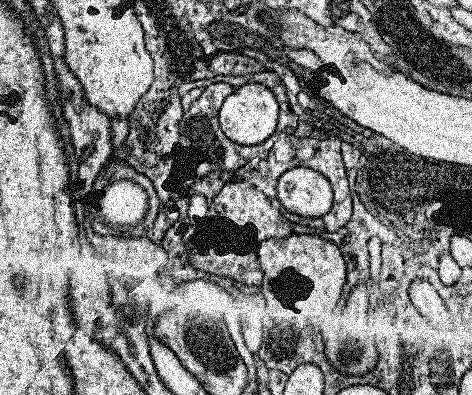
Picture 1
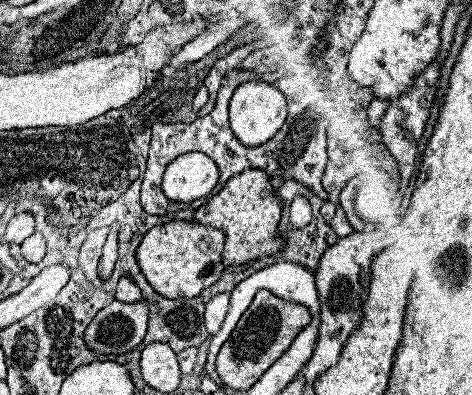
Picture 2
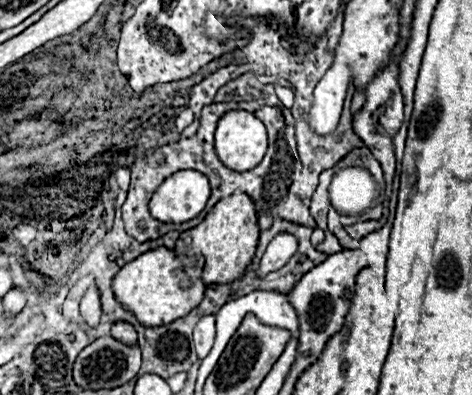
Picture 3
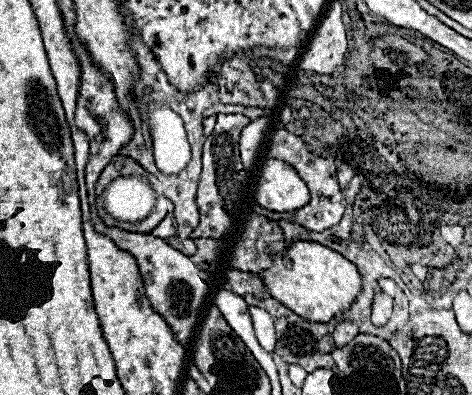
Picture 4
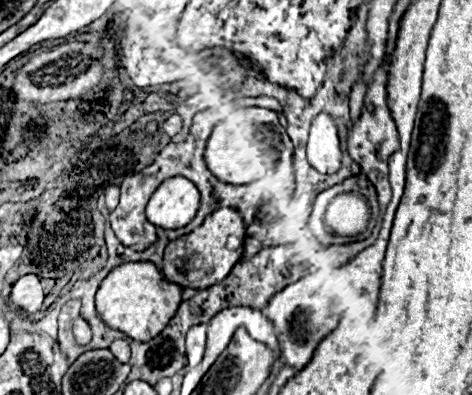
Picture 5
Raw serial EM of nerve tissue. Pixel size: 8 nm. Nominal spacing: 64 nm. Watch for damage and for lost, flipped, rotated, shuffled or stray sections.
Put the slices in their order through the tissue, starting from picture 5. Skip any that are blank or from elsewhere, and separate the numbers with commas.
5, 4, 3, 2, 1

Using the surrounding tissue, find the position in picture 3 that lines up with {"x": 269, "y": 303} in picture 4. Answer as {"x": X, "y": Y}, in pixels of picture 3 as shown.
{"x": 195, "y": 310}

